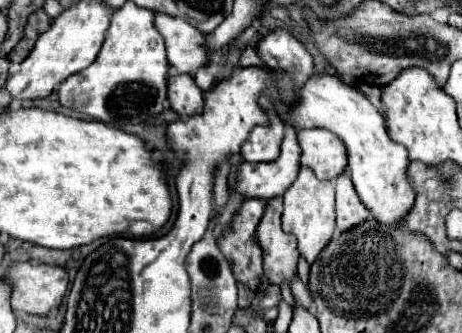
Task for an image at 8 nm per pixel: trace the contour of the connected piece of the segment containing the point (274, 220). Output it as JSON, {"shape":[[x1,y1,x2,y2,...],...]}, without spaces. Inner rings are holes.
{"shape":[[279,197,271,199,265,207,263,219,257,229,257,241,263,249,263,271,269,283,283,285,295,279,297,275,297,241,293,235,283,233,281,229,283,201]]}

